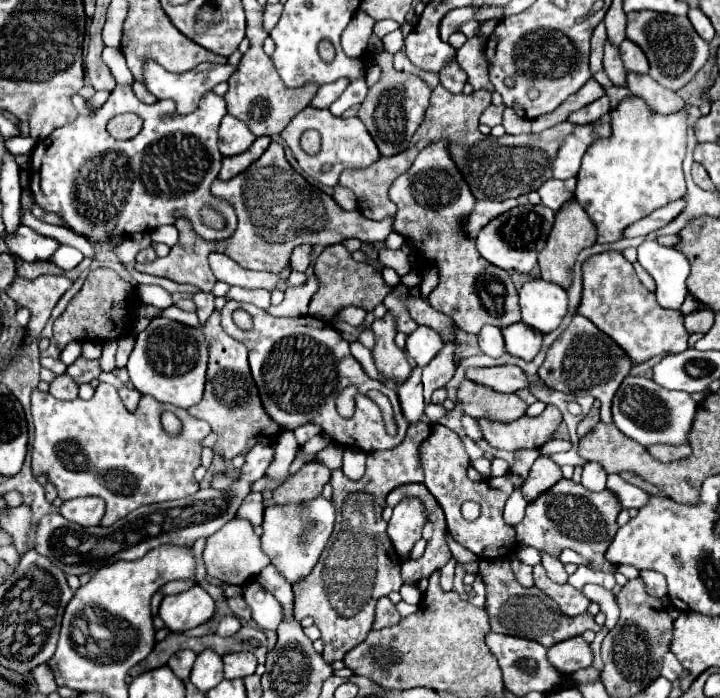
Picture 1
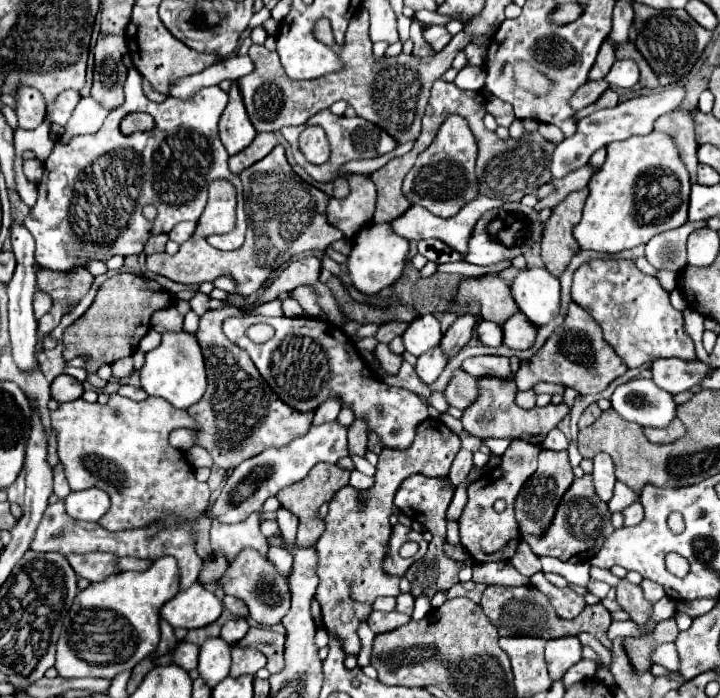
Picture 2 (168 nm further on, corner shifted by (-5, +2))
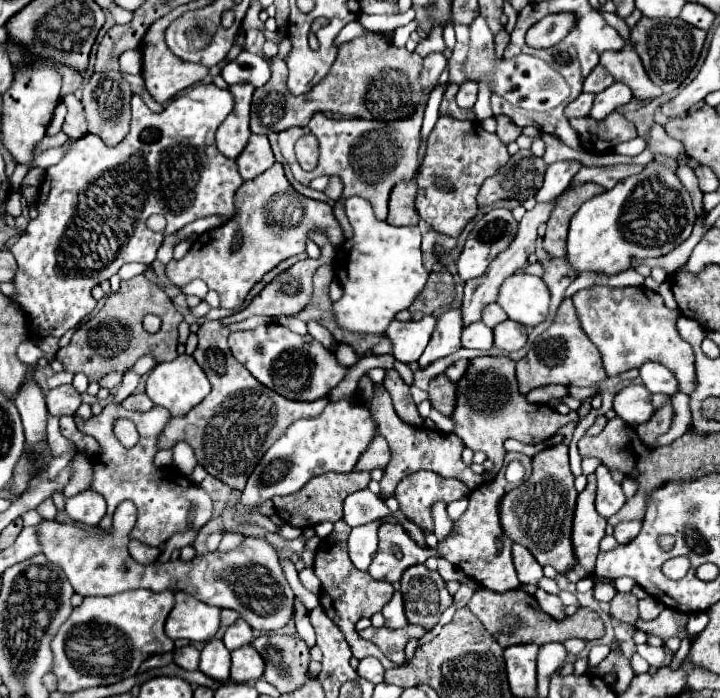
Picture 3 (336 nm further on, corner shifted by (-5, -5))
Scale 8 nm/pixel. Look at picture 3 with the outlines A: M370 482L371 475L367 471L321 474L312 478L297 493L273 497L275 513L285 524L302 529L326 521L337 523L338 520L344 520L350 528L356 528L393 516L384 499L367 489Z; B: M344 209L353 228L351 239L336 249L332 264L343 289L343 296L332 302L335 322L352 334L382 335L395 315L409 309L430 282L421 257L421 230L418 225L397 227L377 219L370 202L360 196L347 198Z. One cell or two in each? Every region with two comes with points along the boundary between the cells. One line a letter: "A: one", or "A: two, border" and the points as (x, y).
A: two, border (366, 489), (354, 491), (343, 501), (342, 519)
B: one

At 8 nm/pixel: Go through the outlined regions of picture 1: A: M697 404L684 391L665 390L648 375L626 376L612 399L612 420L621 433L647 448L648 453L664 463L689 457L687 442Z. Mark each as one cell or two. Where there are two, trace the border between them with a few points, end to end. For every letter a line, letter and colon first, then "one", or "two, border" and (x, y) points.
A: two, border (687, 442), (677, 444), (655, 443), (647, 448)

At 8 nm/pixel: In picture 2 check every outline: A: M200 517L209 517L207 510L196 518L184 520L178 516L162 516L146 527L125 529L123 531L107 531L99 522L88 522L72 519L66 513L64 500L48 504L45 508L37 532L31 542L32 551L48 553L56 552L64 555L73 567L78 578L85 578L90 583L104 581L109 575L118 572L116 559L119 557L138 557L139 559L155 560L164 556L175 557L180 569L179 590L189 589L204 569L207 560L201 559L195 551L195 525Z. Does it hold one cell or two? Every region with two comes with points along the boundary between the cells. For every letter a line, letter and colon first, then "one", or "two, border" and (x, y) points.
A: two, border (66, 556), (71, 553), (99, 551), (112, 554), (116, 558)

